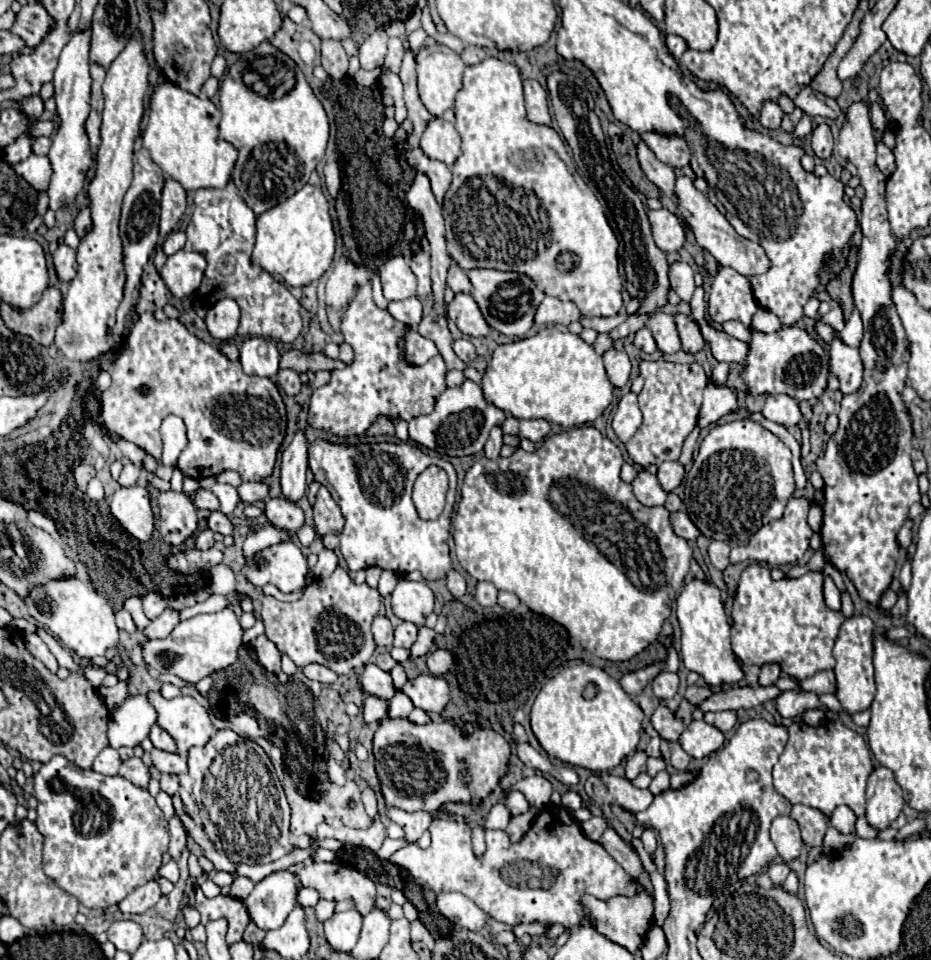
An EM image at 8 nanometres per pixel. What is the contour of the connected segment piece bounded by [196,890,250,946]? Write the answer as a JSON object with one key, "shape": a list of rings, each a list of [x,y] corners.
{"shape":[[[200,890],[196,892],[196,910],[200,913],[200,923],[206,926],[210,921],[224,918],[229,924],[229,938],[227,944],[236,944],[242,940],[244,928],[248,926],[248,910],[244,904],[236,898],[230,896],[216,896],[216,898],[206,898]]]}

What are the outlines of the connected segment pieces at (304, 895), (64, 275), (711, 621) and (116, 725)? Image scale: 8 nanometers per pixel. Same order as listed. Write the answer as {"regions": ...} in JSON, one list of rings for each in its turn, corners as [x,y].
{"regions":[[[[304,886],[298,888],[298,892],[296,892],[298,906],[308,908],[308,906],[316,906],[316,902],[318,902],[318,892],[314,888],[304,888]]],[[[60,244],[58,250],[52,256],[54,260],[54,268],[56,268],[56,276],[60,282],[72,282],[76,276],[76,250],[72,250],[66,244]]],[[[692,580],[682,588],[678,596],[678,622],[682,628],[680,658],[688,670],[698,672],[710,688],[722,684],[736,684],[744,678],[738,658],[730,646],[730,624],[724,612],[722,596],[714,584],[708,584],[704,580]]],[[[134,694],[112,714],[108,724],[108,742],[116,750],[122,746],[138,746],[144,738],[148,738],[154,722],[156,710],[148,702],[148,696]]]]}

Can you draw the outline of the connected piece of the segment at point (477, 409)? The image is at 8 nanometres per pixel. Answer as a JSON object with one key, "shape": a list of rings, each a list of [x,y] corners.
{"shape":[[[466,380],[460,388],[446,388],[444,394],[436,400],[436,408],[432,414],[416,416],[410,420],[410,438],[438,454],[446,456],[474,456],[482,452],[490,428],[502,426],[506,420],[504,412],[500,408],[492,408],[484,400],[484,394],[480,392],[480,386],[472,380]]]}

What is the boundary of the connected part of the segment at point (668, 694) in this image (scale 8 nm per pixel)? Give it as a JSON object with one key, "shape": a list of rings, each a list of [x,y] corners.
{"shape":[[[662,670],[654,680],[652,680],[652,690],[656,694],[656,698],[660,700],[670,700],[676,696],[678,692],[678,674],[672,674],[668,670]]]}

